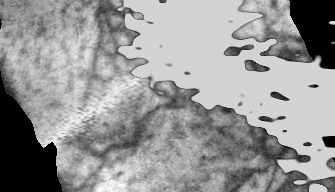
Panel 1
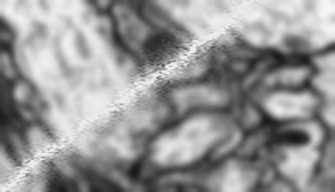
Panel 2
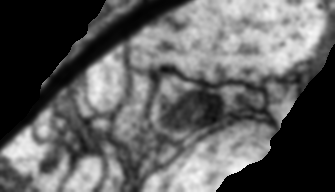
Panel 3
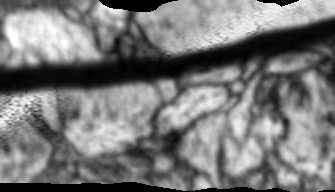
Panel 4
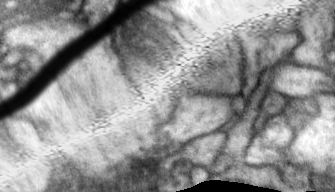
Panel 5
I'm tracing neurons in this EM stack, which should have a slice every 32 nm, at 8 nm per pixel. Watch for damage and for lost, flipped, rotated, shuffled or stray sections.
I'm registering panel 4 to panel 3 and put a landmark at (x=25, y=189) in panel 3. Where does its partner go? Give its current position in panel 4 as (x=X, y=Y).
(x=329, y=112)

